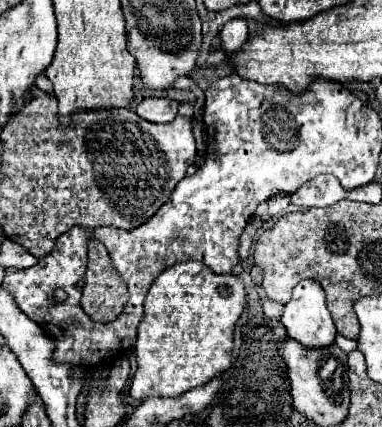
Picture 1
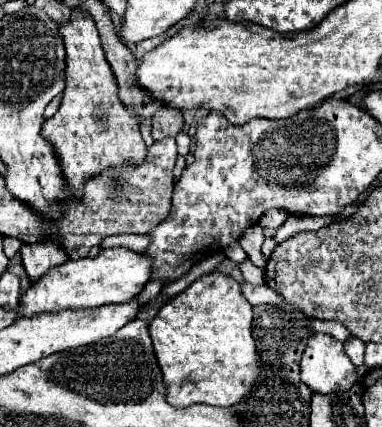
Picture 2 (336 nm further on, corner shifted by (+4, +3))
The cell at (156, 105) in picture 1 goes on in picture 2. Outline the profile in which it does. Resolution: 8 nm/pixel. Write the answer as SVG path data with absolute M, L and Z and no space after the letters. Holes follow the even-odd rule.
M161 106L153 114L153 138L161 140L165 136L177 136L183 130L183 116L177 108Z

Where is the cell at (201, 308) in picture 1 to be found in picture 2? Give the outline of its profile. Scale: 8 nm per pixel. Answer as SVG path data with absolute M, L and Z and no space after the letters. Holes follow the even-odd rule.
M211 272L197 278L181 294L169 300L153 318L149 336L153 340L153 352L163 374L165 400L171 406L187 408L191 404L209 406L233 406L241 396L249 392L253 380L259 376L259 356L255 352L255 340L251 336L251 304L245 300L239 282L223 272Z

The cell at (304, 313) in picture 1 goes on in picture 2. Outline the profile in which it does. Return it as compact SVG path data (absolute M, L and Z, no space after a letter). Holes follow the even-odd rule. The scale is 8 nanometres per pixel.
M313 332L301 358L301 380L313 392L341 392L357 382L357 368L337 338Z

